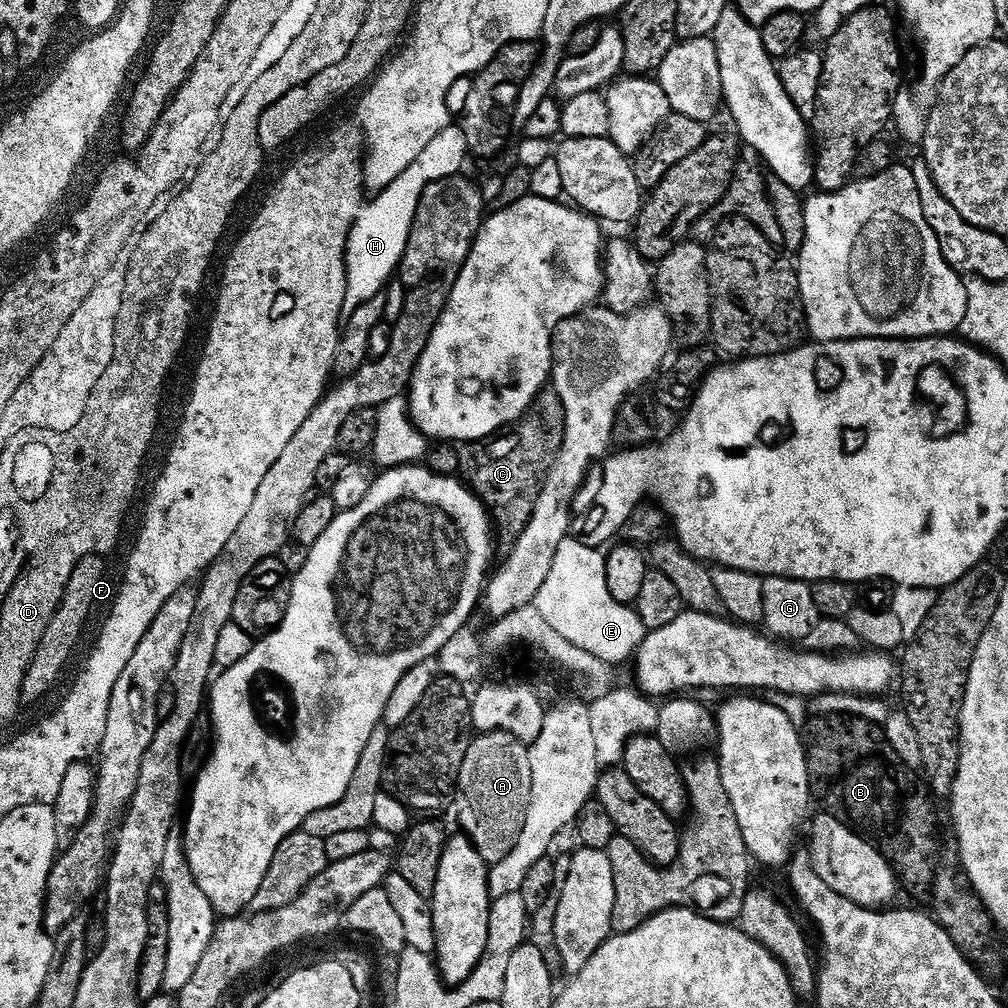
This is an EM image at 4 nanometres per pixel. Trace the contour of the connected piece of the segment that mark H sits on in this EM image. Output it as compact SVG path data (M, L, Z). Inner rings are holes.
M449 126L430 142L422 154L394 182L386 186L386 190L375 193L360 209L358 218L348 235L348 253L346 262L346 298L340 315L341 329L345 328L358 306L362 302L370 302L370 298L381 295L385 290L384 283L397 275L400 259L404 257L406 242L410 238L410 230L414 222L414 214L418 210L418 202L426 190L439 180L461 175L464 159L470 153L466 146L466 138L458 126Z

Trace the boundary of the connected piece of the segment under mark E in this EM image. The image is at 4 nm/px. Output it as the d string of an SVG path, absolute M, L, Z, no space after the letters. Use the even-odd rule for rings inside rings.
M575 538L562 541L558 554L554 554L554 566L550 566L550 574L546 582L542 582L542 590L538 590L534 603L538 614L542 614L566 642L574 642L574 646L580 646L586 654L594 654L594 658L602 658L602 662L619 666L635 657L646 629L635 607L618 603L610 594L605 557L601 549L582 546Z

